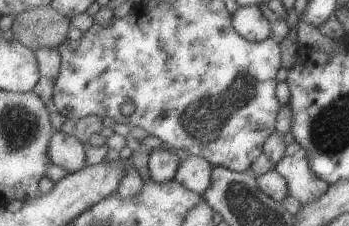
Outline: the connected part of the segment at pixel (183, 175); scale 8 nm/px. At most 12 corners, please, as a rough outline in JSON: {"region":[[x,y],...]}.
{"region":[[192,155],[182,161],[176,180],[204,196],[213,164]]}

